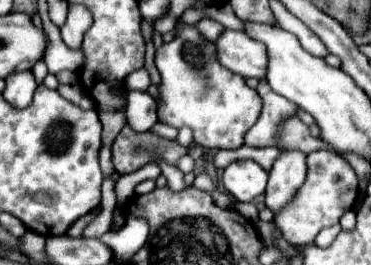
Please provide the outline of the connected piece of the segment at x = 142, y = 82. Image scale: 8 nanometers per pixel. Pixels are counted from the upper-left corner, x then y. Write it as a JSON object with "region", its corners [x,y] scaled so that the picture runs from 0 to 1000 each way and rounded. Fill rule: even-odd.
{"region":[[[391,253],[356,272],[337,298],[337,325],[345,340],[396,343],[404,321],[407,298]]]}

